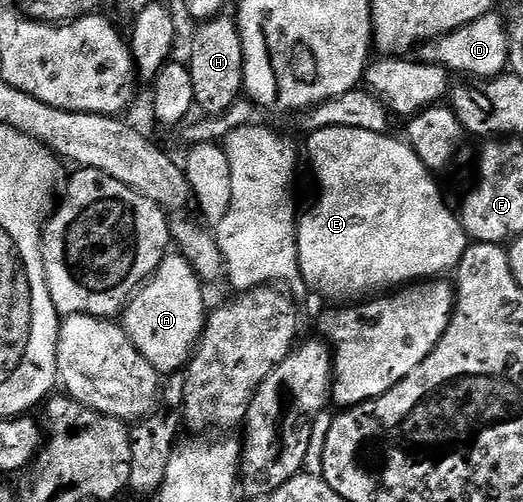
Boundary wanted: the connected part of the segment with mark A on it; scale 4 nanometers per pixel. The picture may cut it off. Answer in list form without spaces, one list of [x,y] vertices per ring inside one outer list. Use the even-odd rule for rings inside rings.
[[[168,253],[160,261],[154,274],[130,296],[130,301],[120,316],[120,326],[125,329],[132,345],[158,370],[159,376],[169,377],[181,372],[190,362],[194,349],[198,346],[199,339],[202,338],[202,331],[206,328],[208,306],[206,307],[202,290],[204,290],[204,284],[192,269],[189,261],[180,253]]]

